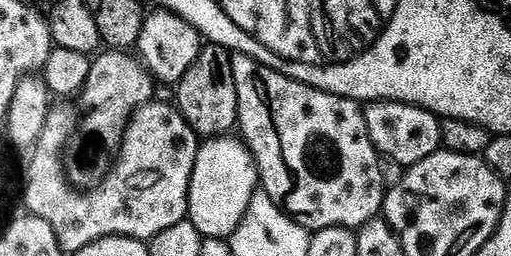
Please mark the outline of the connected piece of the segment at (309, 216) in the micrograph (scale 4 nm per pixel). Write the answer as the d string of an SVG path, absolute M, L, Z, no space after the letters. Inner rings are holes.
M259 60L252 61L245 73L243 70L239 86L241 94L256 92L264 100L260 121L253 123L252 134L246 137L248 150L256 162L262 192L270 195L270 199L274 199L274 203L293 221L309 231L330 227L355 231L371 221L383 210L386 184L380 170L382 158L372 146L363 108L349 97L339 97L315 89L313 85L303 85L269 65L261 65Z

